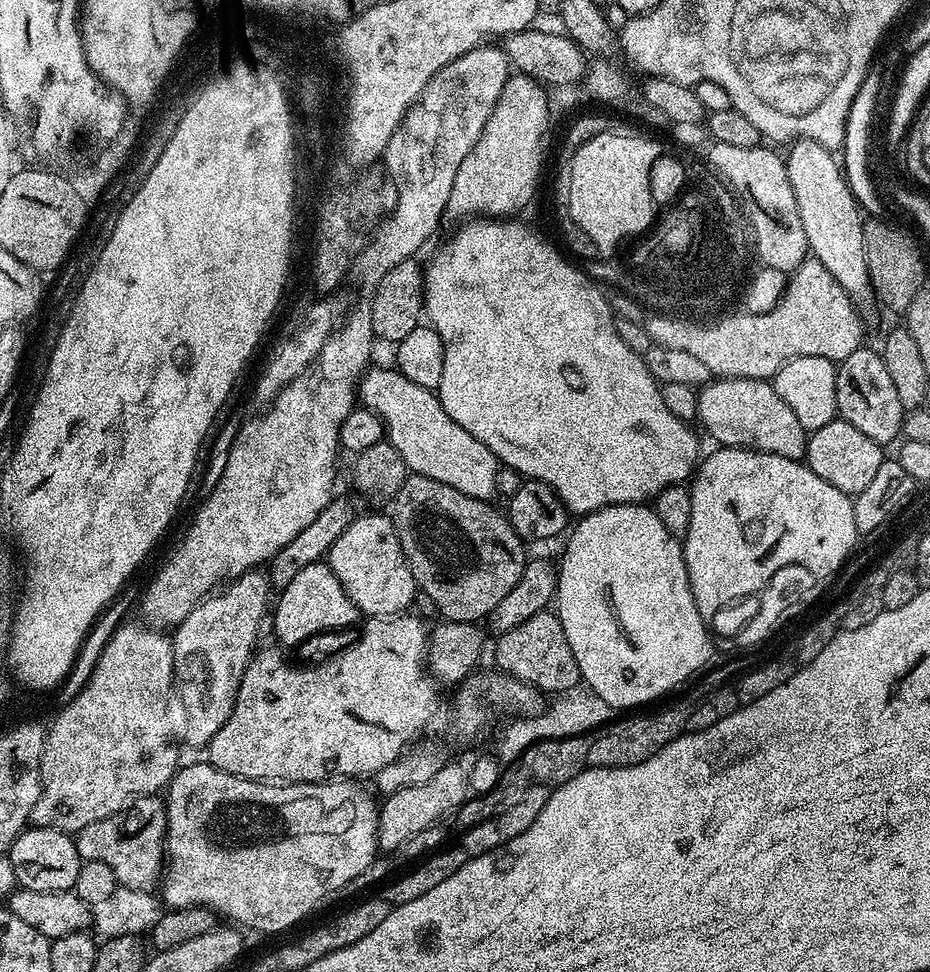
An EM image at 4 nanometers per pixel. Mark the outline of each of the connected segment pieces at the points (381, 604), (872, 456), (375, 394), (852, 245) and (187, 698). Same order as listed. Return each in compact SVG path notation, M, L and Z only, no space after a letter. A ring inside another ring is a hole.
M357 515L350 526L334 542L326 563L365 617L398 616L409 611L412 599L418 596L416 579L400 545L396 525L387 515Z
M839 418L826 422L826 426L811 433L808 438L808 468L814 470L814 474L818 474L822 482L830 482L830 486L853 498L862 490L866 490L866 486L870 486L874 474L878 474L878 466L882 466L884 459L886 452L881 444L874 442L874 438L866 438L862 430Z
M372 366L360 377L358 400L384 423L387 443L392 444L398 454L402 454L402 462L406 462L409 473L434 478L434 482L446 482L446 486L454 486L454 490L462 490L462 494L470 494L470 498L491 501L497 495L496 483L502 469L500 459L493 454L490 446L478 442L478 438L474 438L470 430L462 430L462 426L458 426L458 422L454 422L454 418L446 414L439 395L433 389L410 382L410 378L406 378L406 374L402 374L394 366Z
M813 140L795 141L788 150L788 177L790 186L794 186L794 198L798 198L798 214L802 214L802 230L806 230L809 253L834 274L834 282L846 290L857 306L864 306L874 296L864 249L865 217L845 180L841 161Z
M263 571L244 572L234 580L229 580L219 590L202 601L175 629L176 636L171 639L174 654L175 683L178 685L178 700L184 707L184 736L192 748L207 749L209 742L222 730L222 726L230 718L236 705L236 695L244 672L248 669L248 661L257 651L256 635L260 632L260 623L264 620L264 611L269 611L268 592L270 580Z

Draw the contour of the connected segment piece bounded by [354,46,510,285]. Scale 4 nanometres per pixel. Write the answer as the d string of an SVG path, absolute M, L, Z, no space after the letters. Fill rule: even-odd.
M481 46L462 54L462 58L454 58L426 87L419 100L402 118L398 130L390 138L382 157L387 176L397 188L397 204L391 213L376 226L371 240L354 260L354 274L362 283L371 285L380 280L386 270L394 264L415 257L416 251L431 238L445 219L444 208L450 198L450 190L454 186L454 178L462 160L478 142L484 133L490 114L494 114L494 106L498 106L498 98L502 98L502 90L510 75L508 56L500 46Z

